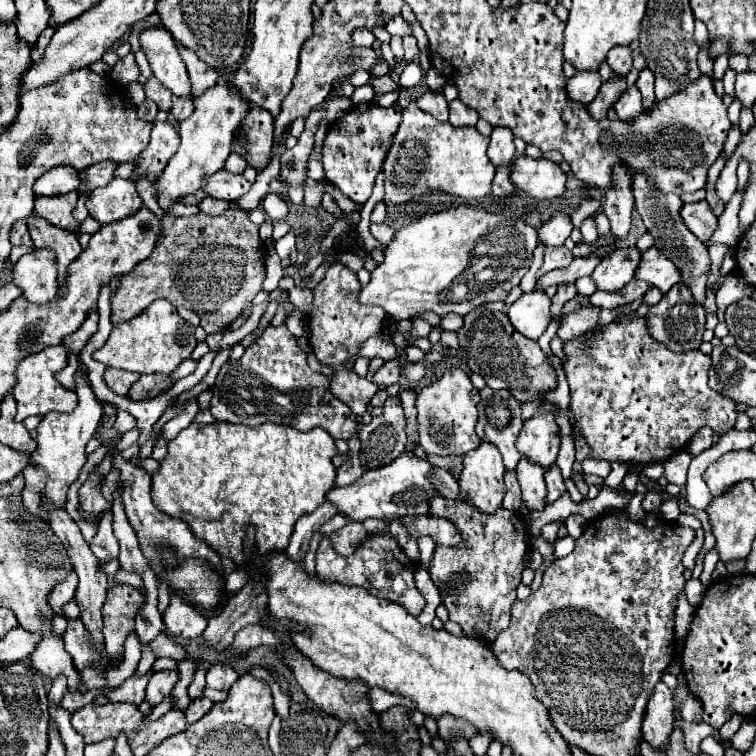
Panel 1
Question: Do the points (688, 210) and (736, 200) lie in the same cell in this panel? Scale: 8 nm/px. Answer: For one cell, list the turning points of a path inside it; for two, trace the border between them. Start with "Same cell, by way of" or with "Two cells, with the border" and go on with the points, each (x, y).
Two cells, with the border (707, 244), (710, 241), (710, 238), (714, 235), (714, 232), (716, 231), (718, 225), (718, 217)

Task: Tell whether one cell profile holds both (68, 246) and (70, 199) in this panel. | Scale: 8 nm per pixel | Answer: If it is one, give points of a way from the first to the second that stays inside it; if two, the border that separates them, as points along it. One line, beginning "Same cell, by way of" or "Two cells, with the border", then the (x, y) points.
Two cells, with the border (33, 215), (37, 216), (38, 218), (43, 218), (43, 221), (49, 222), (52, 226), (57, 226), (58, 228), (71, 230)

